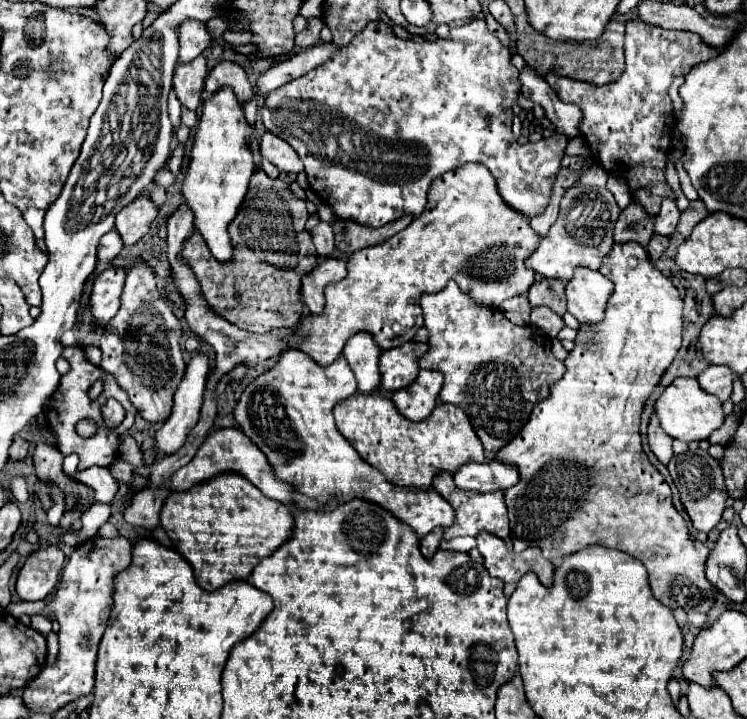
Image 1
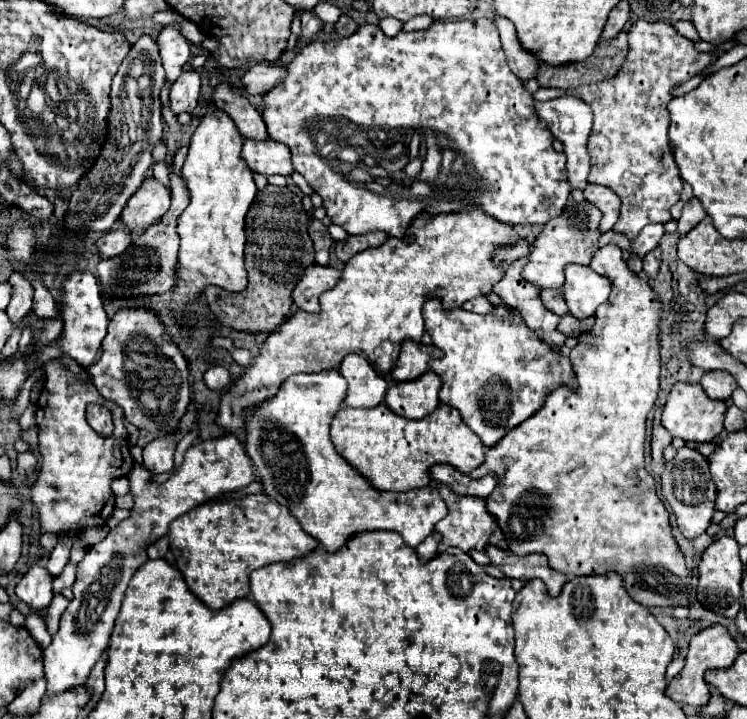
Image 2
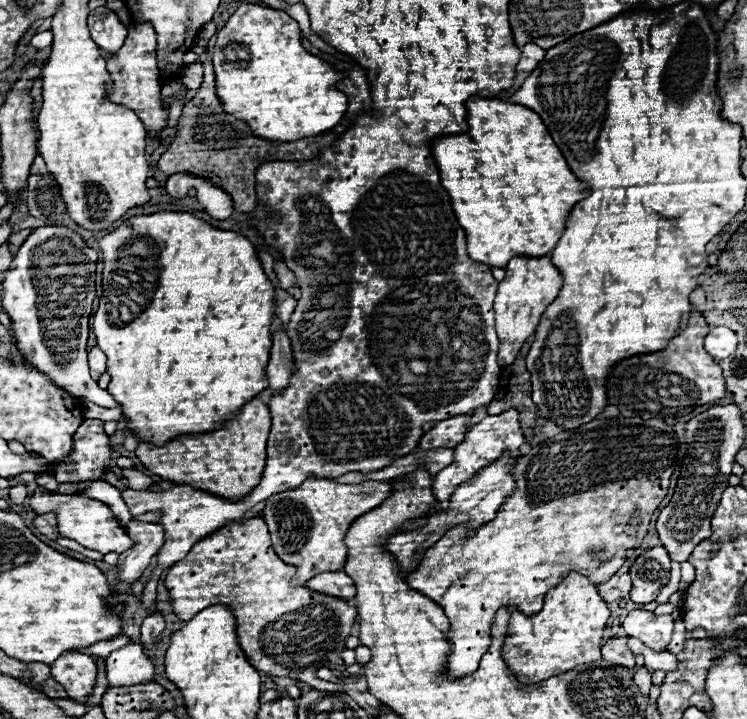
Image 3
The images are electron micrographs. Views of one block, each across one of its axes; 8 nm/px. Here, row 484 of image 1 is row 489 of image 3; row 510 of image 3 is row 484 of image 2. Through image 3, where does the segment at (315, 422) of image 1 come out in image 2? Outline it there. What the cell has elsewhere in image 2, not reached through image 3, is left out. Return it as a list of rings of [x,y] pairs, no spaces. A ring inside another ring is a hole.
[[[324,370],[318,374],[296,374],[290,376],[278,390],[278,394],[268,402],[256,408],[246,424],[246,452],[252,458],[258,478],[264,486],[264,492],[278,504],[286,506],[292,516],[300,522],[304,532],[314,536],[324,550],[338,552],[346,540],[354,534],[370,530],[392,530],[402,536],[402,540],[416,548],[436,526],[438,520],[446,516],[446,502],[442,500],[436,486],[414,488],[408,492],[380,492],[374,490],[364,476],[360,476],[348,462],[344,462],[330,442],[330,422],[340,410],[346,398],[346,380],[338,370]]]

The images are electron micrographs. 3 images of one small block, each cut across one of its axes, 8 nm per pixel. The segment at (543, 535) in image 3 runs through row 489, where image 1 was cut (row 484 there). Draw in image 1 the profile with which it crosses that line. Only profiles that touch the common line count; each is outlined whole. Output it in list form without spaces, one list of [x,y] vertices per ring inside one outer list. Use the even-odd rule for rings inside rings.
[[[628,242],[628,244],[614,244],[612,250],[610,250],[610,254],[604,258],[604,262],[600,266],[600,272],[614,282],[614,292],[608,298],[604,320],[598,322],[598,324],[580,326],[578,336],[574,340],[576,348],[564,360],[566,374],[556,384],[552,384],[550,396],[546,400],[542,400],[540,404],[536,404],[536,408],[532,410],[532,416],[530,416],[528,424],[512,440],[512,444],[504,446],[504,450],[494,456],[496,460],[504,460],[504,462],[510,462],[510,464],[516,464],[518,470],[520,470],[520,482],[504,492],[506,506],[508,506],[508,516],[510,516],[510,532],[512,532],[514,550],[522,552],[522,550],[526,550],[530,546],[538,546],[538,548],[544,550],[546,558],[558,558],[560,560],[562,556],[572,554],[576,550],[582,550],[584,546],[590,546],[590,544],[602,544],[602,546],[608,546],[608,548],[618,548],[618,550],[624,550],[624,552],[640,558],[646,564],[648,574],[650,574],[652,592],[654,592],[654,596],[664,606],[668,606],[672,610],[674,608],[684,608],[686,612],[694,610],[694,612],[704,612],[706,614],[716,604],[716,594],[718,594],[716,588],[712,588],[712,584],[704,576],[704,562],[706,562],[706,558],[710,554],[710,548],[704,542],[700,544],[698,540],[692,540],[692,534],[688,530],[688,522],[682,518],[682,514],[672,504],[670,486],[666,484],[664,476],[650,464],[646,452],[642,450],[642,442],[640,442],[640,412],[644,408],[644,402],[650,396],[652,388],[660,382],[664,370],[670,366],[670,362],[674,360],[674,356],[678,354],[680,344],[682,344],[682,306],[684,306],[684,300],[680,298],[680,294],[678,294],[676,286],[672,284],[672,280],[668,276],[664,276],[652,264],[646,248],[640,246],[640,244],[632,244],[632,242]]]

